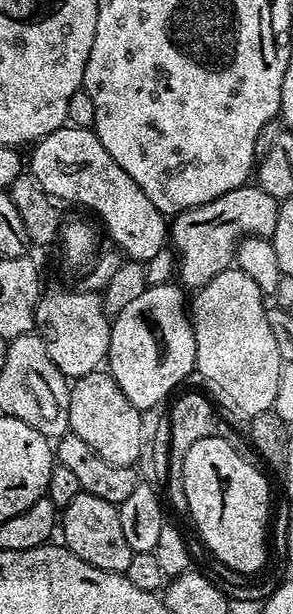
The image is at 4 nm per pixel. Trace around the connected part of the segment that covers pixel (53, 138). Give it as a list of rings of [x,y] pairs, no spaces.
[[[64,126],[53,134],[43,137],[30,149],[29,171],[45,186],[56,201],[68,200],[80,204],[99,215],[101,223],[107,227],[116,249],[128,261],[146,262],[156,257],[169,240],[169,220],[162,212],[145,198],[145,190],[113,162],[109,150],[101,146],[94,131],[89,128]]]

